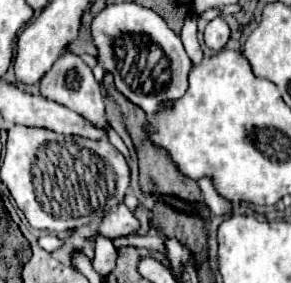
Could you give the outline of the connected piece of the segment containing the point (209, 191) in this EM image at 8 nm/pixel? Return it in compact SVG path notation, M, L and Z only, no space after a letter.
M201 177L199 179L199 187L201 187L201 195L203 201L209 205L213 215L231 215L237 209L237 203L225 199L213 185L211 177Z

